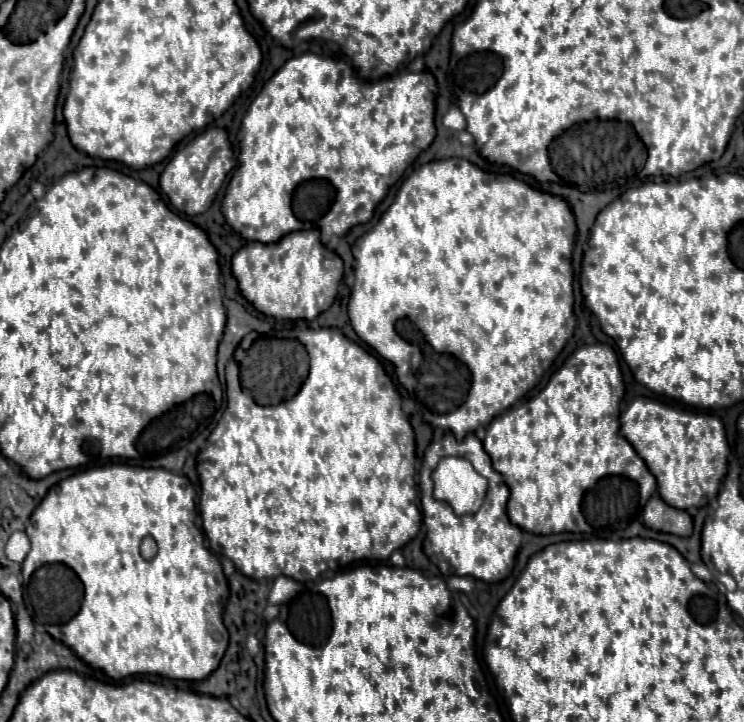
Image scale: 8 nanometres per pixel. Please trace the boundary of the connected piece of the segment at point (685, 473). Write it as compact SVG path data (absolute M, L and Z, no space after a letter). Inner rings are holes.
M638 398L626 408L620 424L620 434L634 446L638 456L656 476L660 496L670 506L680 510L700 508L718 496L728 460L726 432L718 416L672 408L652 398Z

